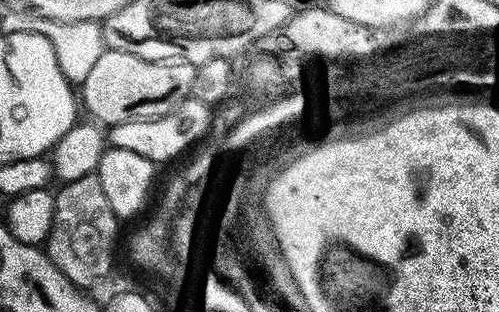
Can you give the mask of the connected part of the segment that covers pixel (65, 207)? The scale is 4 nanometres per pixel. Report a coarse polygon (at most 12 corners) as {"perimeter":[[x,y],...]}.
{"perimeter":[[91,174],[59,185],[46,241],[75,288],[112,272],[121,221]]}

